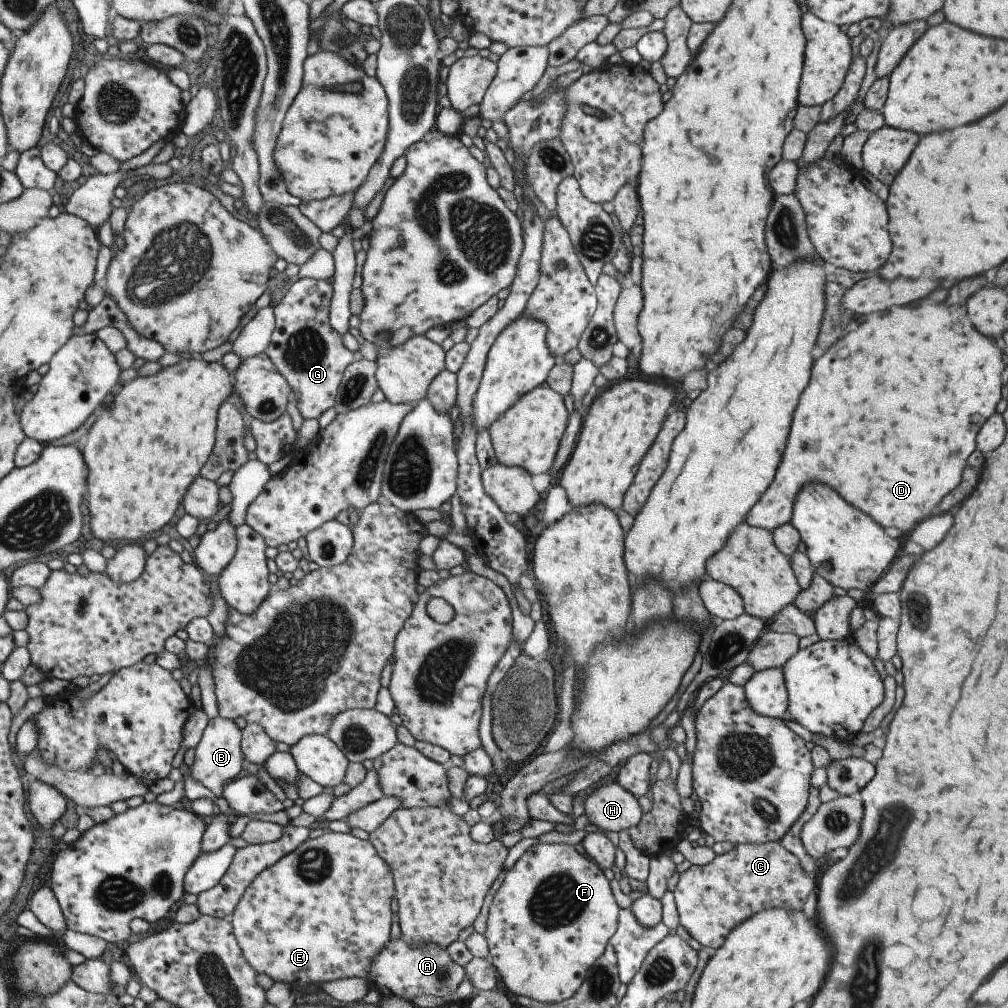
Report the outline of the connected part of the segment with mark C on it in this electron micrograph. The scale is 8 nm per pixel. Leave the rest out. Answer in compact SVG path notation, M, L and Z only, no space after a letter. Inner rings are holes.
M779 842L759 845L746 843L732 846L725 853L717 854L707 865L692 865L686 872L680 873L673 895L679 914L679 924L705 948L719 949L735 926L762 909L802 908L808 894L816 889L814 882L815 880L801 867L796 855L788 852Z

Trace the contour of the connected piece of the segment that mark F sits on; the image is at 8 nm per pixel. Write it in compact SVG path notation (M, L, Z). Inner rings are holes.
M539 843L530 847L515 863L514 867L506 873L506 877L498 891L494 895L492 904L489 907L487 929L485 937L489 946L490 961L495 967L497 974L500 975L504 986L514 992L518 997L530 997L543 1003L559 1003L570 998L580 988L587 976L587 970L595 964L596 959L604 954L606 945L610 937L616 932L617 918L621 910L614 899L614 894L610 889L610 874L605 873L591 858L580 854L574 845L544 844Z

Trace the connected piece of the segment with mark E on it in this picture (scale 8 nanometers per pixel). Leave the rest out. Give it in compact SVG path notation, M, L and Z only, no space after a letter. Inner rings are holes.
M328 830L318 838L304 841L296 850L283 856L279 862L260 872L242 895L229 918L240 950L257 974L266 974L274 982L289 984L291 989L297 992L295 995L298 996L308 990L316 990L324 983L352 977L366 979L365 977L369 976L369 967L373 963L372 959L375 959L377 954L391 940L392 911L390 910L390 904L392 904L392 897L394 896L393 872L388 863L384 862L384 859L377 853L374 845L369 840L360 840L354 837L352 833L335 833Z

